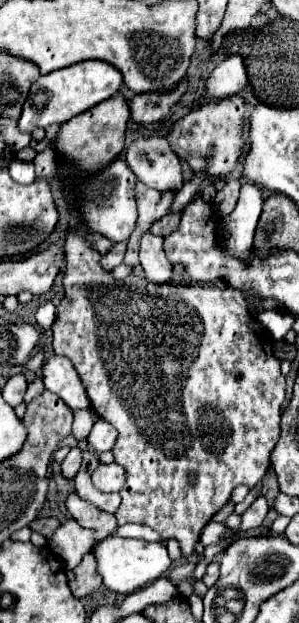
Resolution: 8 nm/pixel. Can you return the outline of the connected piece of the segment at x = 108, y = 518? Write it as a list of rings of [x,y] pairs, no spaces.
[[[76,491],[68,495],[65,502],[69,514],[83,526],[95,532],[95,544],[99,544],[101,540],[105,540],[107,536],[113,536],[117,526],[117,520],[113,514],[107,514],[103,510],[99,510],[97,506],[89,504],[87,500],[81,499]]]

